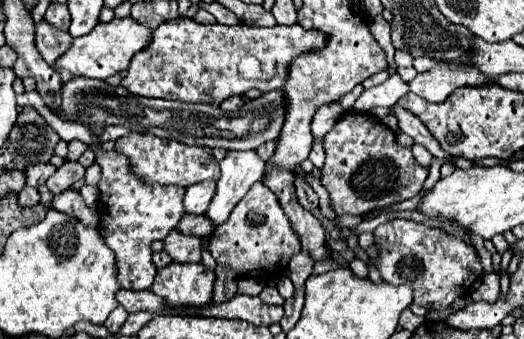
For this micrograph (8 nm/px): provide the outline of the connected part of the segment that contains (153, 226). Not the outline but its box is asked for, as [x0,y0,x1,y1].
[92,146,184,290]

